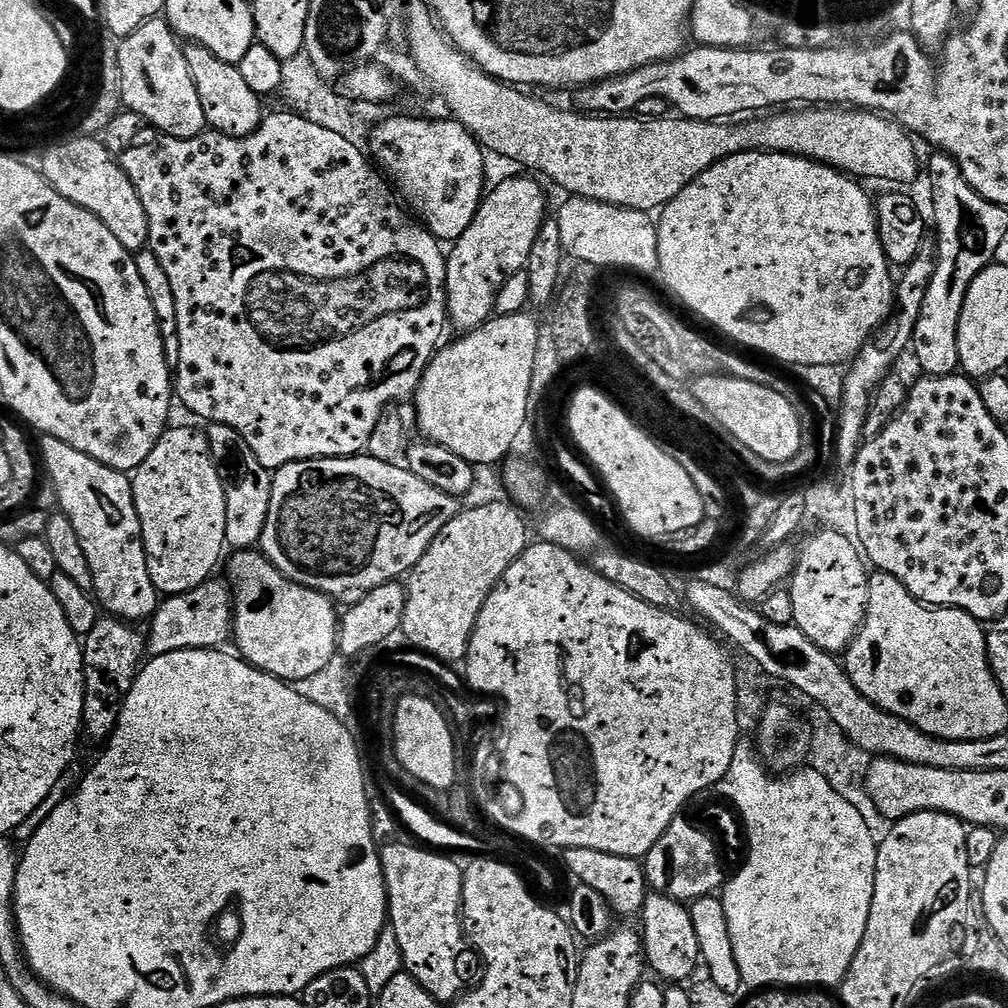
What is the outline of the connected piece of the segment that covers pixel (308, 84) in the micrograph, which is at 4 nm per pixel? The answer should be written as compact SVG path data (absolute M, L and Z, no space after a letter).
M303 51L282 63L282 94L285 94L291 107L304 111L317 124L324 124L326 130L339 134L351 142L358 150L369 153L371 151L371 125L367 118L372 112L369 105L357 106L356 102L348 99L343 93L336 91L333 85L324 81L318 70L310 62L308 52Z

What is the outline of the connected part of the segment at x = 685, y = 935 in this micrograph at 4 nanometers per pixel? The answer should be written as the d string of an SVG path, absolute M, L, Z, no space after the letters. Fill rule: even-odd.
M649 891L644 897L644 907L638 913L639 927L642 929L644 958L664 982L688 982L701 963L698 950L698 937L694 935L694 922L690 922L687 907L681 901L670 898L661 892ZM644 927L644 928L643 928ZM664 979L664 980L663 980Z

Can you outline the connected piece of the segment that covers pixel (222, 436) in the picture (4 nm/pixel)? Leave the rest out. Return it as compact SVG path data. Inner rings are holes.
M209 423L206 435L210 442L212 457L217 464L216 469L224 483L226 541L236 550L255 549L260 543L266 526L266 518L270 514L273 473L264 468L262 462L258 462L254 450L250 450L246 438L242 438L238 430L230 430L230 426Z

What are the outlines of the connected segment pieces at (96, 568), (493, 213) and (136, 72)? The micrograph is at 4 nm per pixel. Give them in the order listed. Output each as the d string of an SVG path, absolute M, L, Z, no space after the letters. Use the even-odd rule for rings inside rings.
M44 436L41 439L38 452L42 457L42 468L52 475L52 484L56 487L56 496L60 499L59 511L74 526L78 538L82 541L82 550L86 559L90 561L92 575L92 592L98 601L99 607L109 616L117 620L129 622L147 621L155 616L160 607L161 593L157 592L154 582L150 582L150 570L146 566L146 550L142 538L142 526L138 518L138 510L134 506L134 494L129 473L119 472L94 458L90 454L82 454L82 450L74 450L74 446L66 446L53 436Z
M520 175L524 176L512 176L485 195L474 222L466 226L466 234L458 237L451 245L452 252L450 248L447 253L448 315L451 327L461 328L461 333L473 332L492 319L504 283L509 276L525 271L530 246L534 246L545 222L545 185L531 175Z
M166 19L147 20L138 26L138 30L123 37L118 50L118 66L122 70L122 98L127 111L138 114L141 120L174 138L194 138L208 128L206 114L202 114L202 102L198 98L198 86L194 86L194 78L190 78L190 66L186 66L181 41Z

